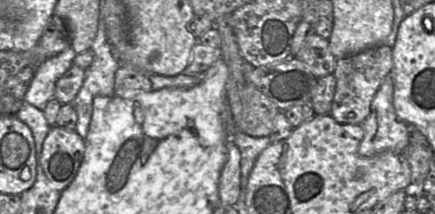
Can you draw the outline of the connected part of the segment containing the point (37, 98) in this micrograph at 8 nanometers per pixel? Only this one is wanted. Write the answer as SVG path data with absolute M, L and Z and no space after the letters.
M67 48L44 61L36 70L24 101L43 111L48 101L54 98L56 82L73 65L76 55L72 48Z

